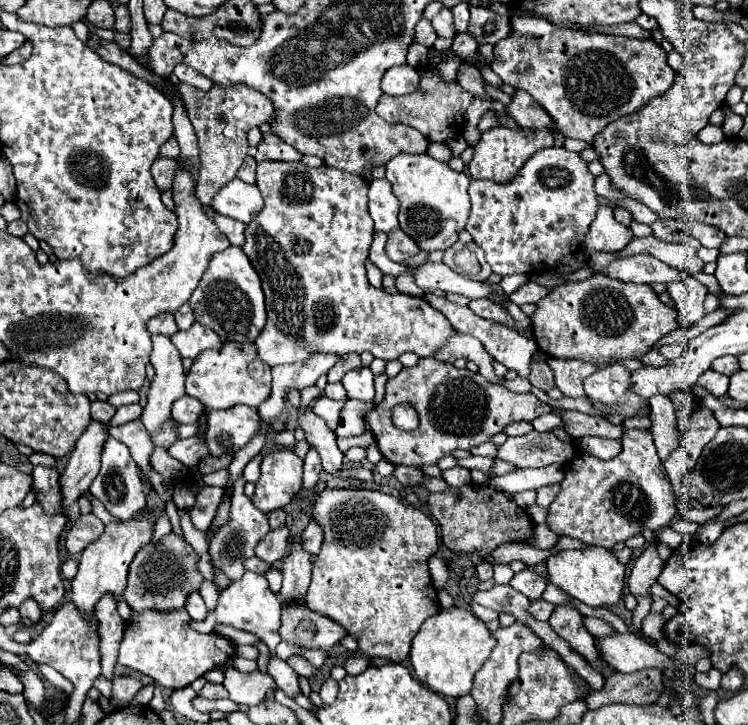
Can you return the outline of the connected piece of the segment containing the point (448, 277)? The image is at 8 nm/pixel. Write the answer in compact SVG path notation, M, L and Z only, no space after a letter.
M427 260L425 264L411 268L411 274L415 278L415 284L427 294L429 290L441 290L445 294L455 292L455 294L463 294L467 298L487 298L491 294L491 288L483 282L471 280L467 276L457 274L455 270L451 270L449 266L445 266L443 262L433 262Z

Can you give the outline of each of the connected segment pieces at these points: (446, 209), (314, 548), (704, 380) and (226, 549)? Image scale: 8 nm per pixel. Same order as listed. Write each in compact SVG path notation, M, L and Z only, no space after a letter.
M399 154L387 162L387 180L399 200L401 230L409 234L423 252L445 250L457 242L457 234L465 228L471 208L467 196L471 178L465 172L455 172L447 162L435 160L429 154Z
M311 520L309 526L301 534L301 540L305 542L309 554L317 554L319 548L321 548L321 544L323 544L323 528L321 528L321 524L315 522L315 520Z
M709 368L709 370L705 370L705 372L699 376L697 384L703 386L705 390L709 390L715 398L719 398L719 396L725 396L725 394L727 394L729 378L723 376L723 374L719 374L719 372L713 372L713 370Z
M239 484L233 490L233 500L231 500L231 520L227 526L221 528L221 532L215 536L213 544L211 544L211 554L213 554L213 562L217 568L221 568L227 578L231 582L239 580L239 576L243 576L245 568L243 568L243 560L253 556L253 548L255 544L269 532L269 518L265 512L259 512L251 502L247 502L247 510L245 510L245 494L239 492Z

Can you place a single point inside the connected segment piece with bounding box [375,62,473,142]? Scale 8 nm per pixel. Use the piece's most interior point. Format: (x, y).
(436, 108)

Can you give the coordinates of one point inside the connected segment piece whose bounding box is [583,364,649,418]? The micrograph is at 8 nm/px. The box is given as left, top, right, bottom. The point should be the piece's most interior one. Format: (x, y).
(612, 386)

